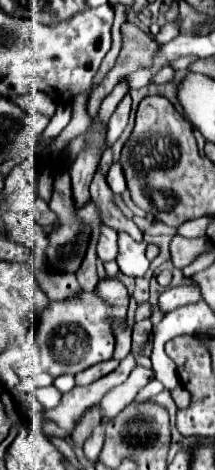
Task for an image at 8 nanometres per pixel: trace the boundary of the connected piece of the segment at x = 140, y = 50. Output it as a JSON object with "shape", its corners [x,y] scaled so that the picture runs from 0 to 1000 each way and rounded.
{"shape":[[[586,47],[567,55],[567,111],[540,128],[540,140],[493,157],[474,179],[419,200],[419,213],[409,213],[419,247],[447,243],[447,234],[465,230],[465,217],[521,196],[549,170],[567,170],[586,157],[633,153],[651,145],[698,145],[726,115],[735,115],[735,94],[688,72],[670,72],[642,55],[623,55],[614,47]]]}

